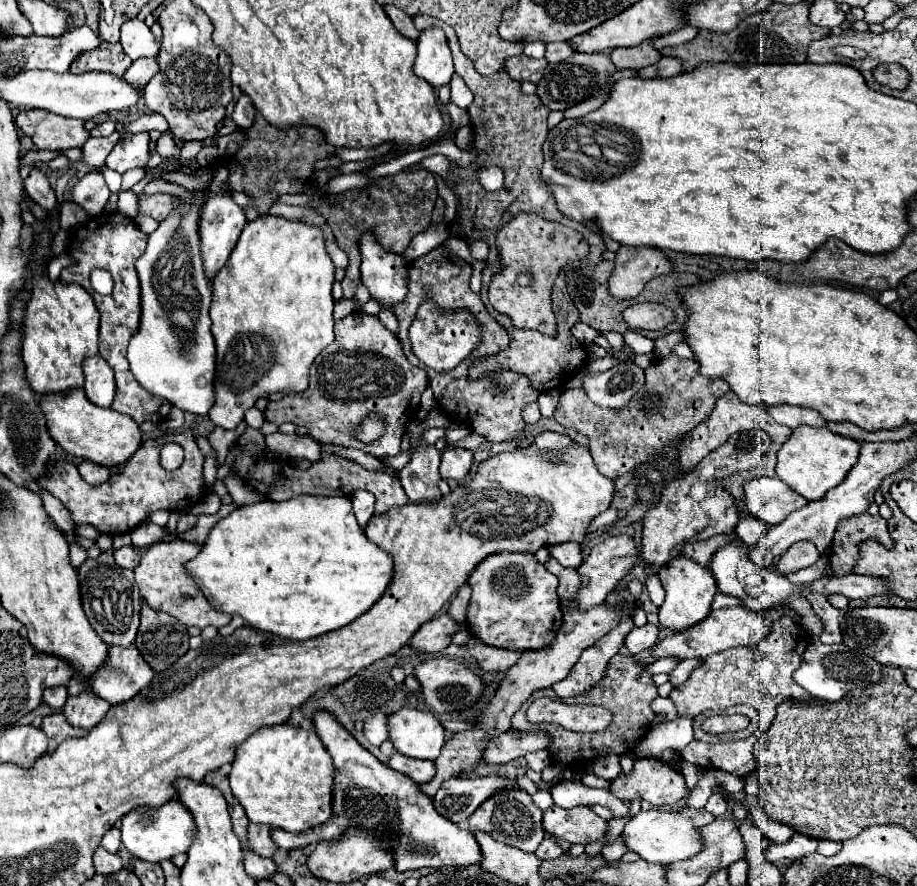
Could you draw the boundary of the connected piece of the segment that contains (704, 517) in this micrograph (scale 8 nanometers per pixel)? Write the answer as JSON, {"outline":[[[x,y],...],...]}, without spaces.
{"outline":[[[741,431],[733,433],[725,445],[711,451],[701,463],[683,475],[683,479],[673,479],[661,489],[661,499],[655,507],[649,507],[643,515],[643,537],[641,551],[643,561],[649,565],[667,563],[681,545],[689,543],[703,529],[717,533],[729,533],[735,529],[739,517],[735,513],[735,499],[723,487],[717,485],[719,477],[731,475],[739,469],[753,469],[759,465],[763,453],[767,453],[771,439],[765,431]]]}

